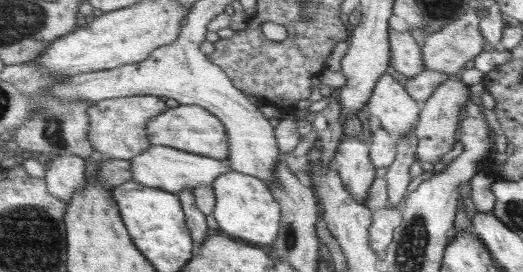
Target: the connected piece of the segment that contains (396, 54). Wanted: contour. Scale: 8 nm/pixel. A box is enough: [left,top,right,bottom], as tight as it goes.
[389,31,424,77]

